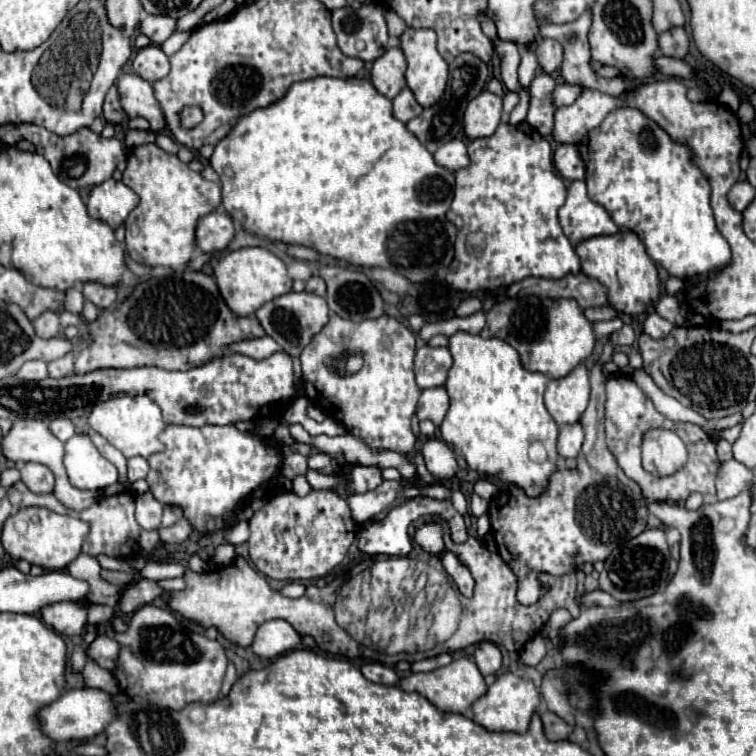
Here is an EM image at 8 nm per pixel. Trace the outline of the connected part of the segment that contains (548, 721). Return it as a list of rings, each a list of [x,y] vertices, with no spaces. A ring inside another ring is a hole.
[[[542,710],[540,718],[542,718],[542,724],[544,724],[544,734],[552,742],[566,740],[568,734],[572,732],[572,726],[566,724],[560,716],[554,716],[554,712],[550,712],[550,710]]]

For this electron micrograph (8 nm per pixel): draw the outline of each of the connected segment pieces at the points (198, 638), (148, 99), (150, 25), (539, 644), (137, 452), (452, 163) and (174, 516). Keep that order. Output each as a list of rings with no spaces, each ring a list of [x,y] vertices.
[[[146,604],[130,616],[124,632],[116,632],[112,624],[106,624],[106,636],[120,644],[112,674],[124,694],[170,710],[182,710],[190,702],[210,704],[218,700],[228,664],[224,648],[216,640],[208,640],[204,634],[192,634],[172,610]]]
[[[126,72],[122,76],[118,76],[118,92],[120,92],[120,102],[124,112],[134,118],[134,116],[142,116],[150,122],[150,130],[158,132],[162,130],[164,124],[164,116],[162,110],[152,94],[152,84],[142,80],[140,76],[136,76],[134,72]]]
[[[146,16],[140,22],[140,32],[146,34],[154,44],[162,44],[164,40],[168,40],[174,32],[176,20],[170,16]]]
[[[534,636],[534,640],[530,640],[520,652],[520,666],[534,668],[544,656],[546,656],[546,638]]]
[[[124,396],[102,402],[92,408],[88,416],[88,424],[92,430],[104,436],[116,450],[120,450],[126,458],[134,458],[134,456],[148,458],[150,454],[164,450],[158,436],[166,428],[166,424],[162,420],[160,408],[148,396]]]
[[[450,140],[442,148],[438,148],[434,152],[434,160],[436,160],[436,164],[444,166],[450,172],[466,168],[466,164],[470,162],[468,152],[466,152],[466,144],[462,140]]]
[[[167,505],[163,509],[161,527],[169,527],[181,518],[183,518],[183,511],[180,507]]]

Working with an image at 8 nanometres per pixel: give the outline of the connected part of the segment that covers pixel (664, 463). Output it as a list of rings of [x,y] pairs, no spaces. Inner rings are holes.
[[[650,430],[644,436],[642,452],[650,454],[650,468],[666,468],[666,474],[674,474],[686,464],[686,446],[670,430]]]

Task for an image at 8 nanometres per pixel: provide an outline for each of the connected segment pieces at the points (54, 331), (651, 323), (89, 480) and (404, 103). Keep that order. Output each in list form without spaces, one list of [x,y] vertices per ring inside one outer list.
[[[46,310],[44,314],[40,314],[38,318],[32,320],[34,328],[38,332],[38,336],[42,338],[54,338],[60,334],[60,324],[58,324],[58,314]]]
[[[652,312],[652,314],[648,314],[648,316],[646,316],[644,332],[646,332],[648,336],[652,336],[652,338],[664,338],[664,336],[668,336],[668,334],[670,334],[670,330],[672,330],[672,328],[674,328],[674,326],[672,326],[668,320],[660,318],[656,312]]]
[[[74,434],[64,446],[64,466],[74,484],[80,490],[104,490],[118,482],[118,470],[90,444],[84,434]]]
[[[404,88],[392,100],[392,104],[394,104],[394,118],[400,120],[400,122],[404,122],[404,124],[422,112],[422,106],[416,102],[416,98],[414,98],[414,94],[412,94],[410,88]]]

